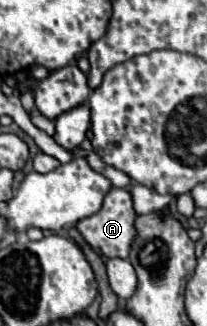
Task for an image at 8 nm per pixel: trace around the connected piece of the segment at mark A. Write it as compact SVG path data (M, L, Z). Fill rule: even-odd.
M111 187L109 193L103 199L103 207L95 213L89 215L81 221L77 221L75 229L81 233L81 237L103 257L113 259L113 257L121 257L127 259L129 251L131 251L131 243L135 241L135 211L133 211L133 203L131 203L131 193L127 189L117 189Z

